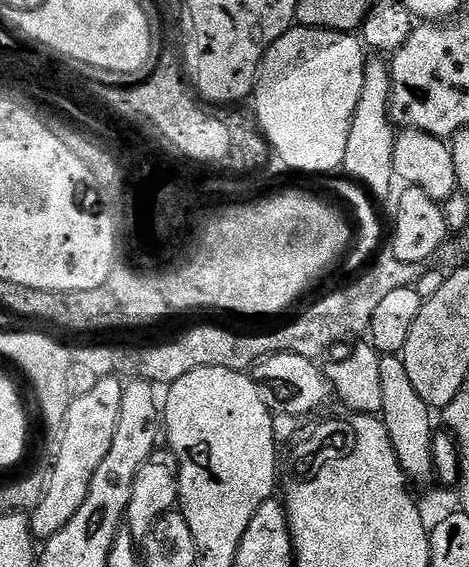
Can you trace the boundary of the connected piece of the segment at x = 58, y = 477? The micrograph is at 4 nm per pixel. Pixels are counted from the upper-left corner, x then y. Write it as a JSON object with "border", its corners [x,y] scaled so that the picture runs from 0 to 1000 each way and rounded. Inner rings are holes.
{"border":[[[215,663],[209,665],[203,684],[188,688],[168,704],[154,704],[130,758],[124,804],[109,815],[113,829],[100,875],[60,908],[72,951],[115,949],[145,924],[151,910],[168,903],[177,882],[186,882],[194,840],[203,840],[203,825],[220,818],[220,810],[237,792],[237,776],[245,776],[245,755],[254,748],[254,713],[262,713],[264,690],[267,681],[254,668]]]}

